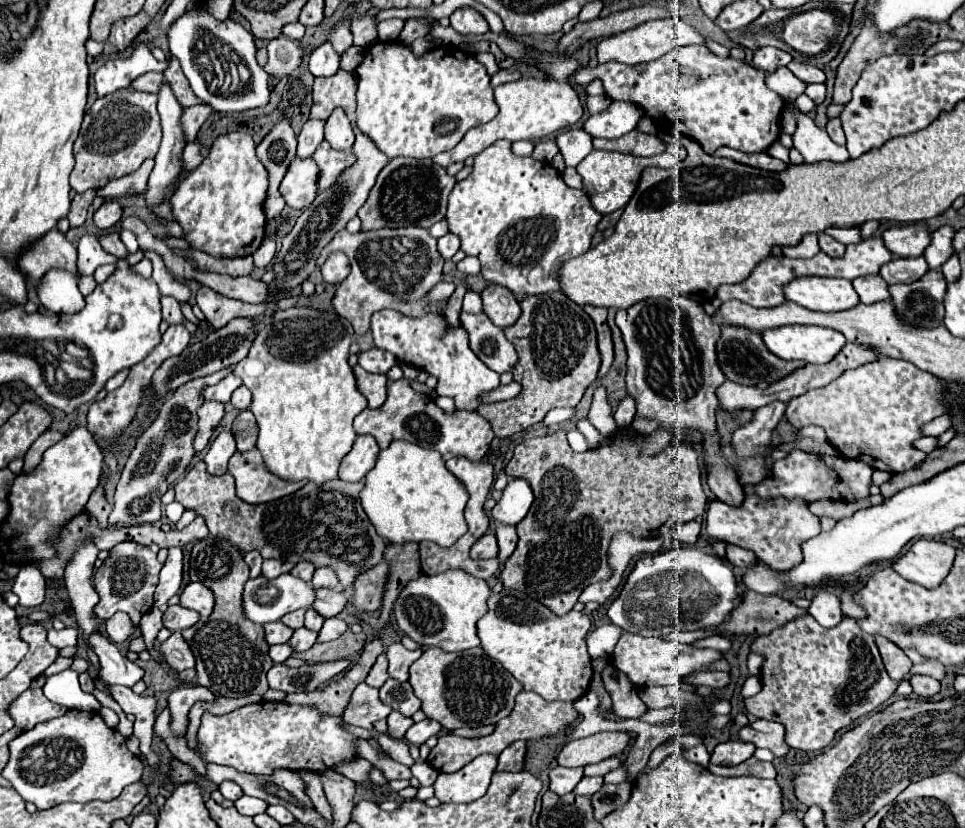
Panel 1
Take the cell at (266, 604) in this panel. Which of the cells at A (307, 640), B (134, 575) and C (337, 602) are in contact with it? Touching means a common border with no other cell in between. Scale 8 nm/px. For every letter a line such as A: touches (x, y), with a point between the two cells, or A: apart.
A: apart
B: apart
C: touches (314, 597)

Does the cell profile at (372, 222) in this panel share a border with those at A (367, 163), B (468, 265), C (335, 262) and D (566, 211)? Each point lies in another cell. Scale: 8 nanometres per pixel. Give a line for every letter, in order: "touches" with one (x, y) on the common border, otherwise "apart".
A: touches (373, 186)
B: apart
C: apart
D: touches (447, 199)

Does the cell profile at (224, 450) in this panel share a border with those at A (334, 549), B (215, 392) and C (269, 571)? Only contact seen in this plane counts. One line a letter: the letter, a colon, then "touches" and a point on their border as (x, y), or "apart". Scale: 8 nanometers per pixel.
A: touches (211, 473)
B: apart
C: apart

